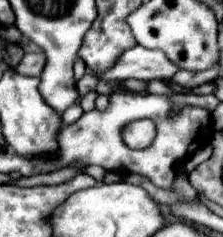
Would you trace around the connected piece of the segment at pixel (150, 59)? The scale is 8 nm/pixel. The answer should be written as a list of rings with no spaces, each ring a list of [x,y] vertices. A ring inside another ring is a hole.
[[[134,46],[134,48],[128,48],[118,58],[114,68],[110,68],[100,78],[104,80],[128,80],[128,78],[154,80],[158,78],[158,80],[170,82],[178,70],[180,68],[172,60],[168,60],[164,52],[148,50],[144,46]]]

